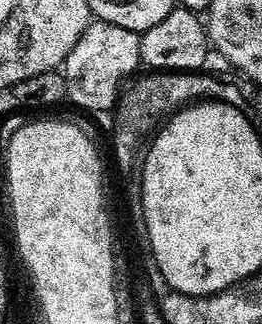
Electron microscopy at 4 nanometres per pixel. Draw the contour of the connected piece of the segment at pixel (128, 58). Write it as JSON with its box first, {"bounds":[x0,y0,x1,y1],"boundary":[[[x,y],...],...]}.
{"bounds":[63,20,141,113],"boundary":[[[90,20],[83,35],[79,35],[79,43],[71,47],[63,66],[66,98],[70,102],[73,100],[81,109],[105,113],[110,108],[109,113],[118,104],[119,94],[126,84],[125,77],[132,78],[140,65],[141,38],[138,34],[115,27],[115,23]]]}

